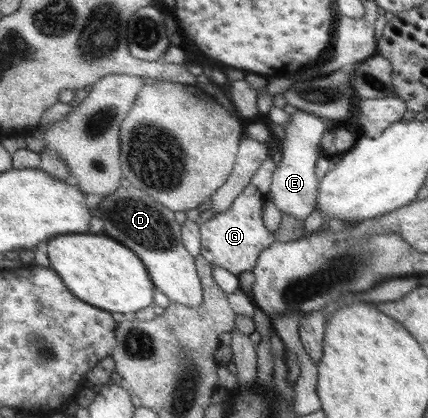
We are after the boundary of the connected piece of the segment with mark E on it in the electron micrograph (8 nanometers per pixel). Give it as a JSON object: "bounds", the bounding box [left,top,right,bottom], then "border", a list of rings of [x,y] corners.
{"bounds":[269,111,327,221],"border":[[[300,111],[299,113],[293,113],[290,115],[291,122],[285,126],[285,139],[281,140],[281,161],[279,166],[273,172],[272,186],[269,191],[271,195],[271,202],[275,205],[275,208],[280,211],[280,214],[289,215],[291,219],[295,221],[305,220],[315,208],[315,199],[317,196],[317,187],[320,180],[315,175],[315,162],[317,154],[321,153],[320,139],[323,132],[327,130],[322,124],[323,118],[319,118],[311,113]]]}

